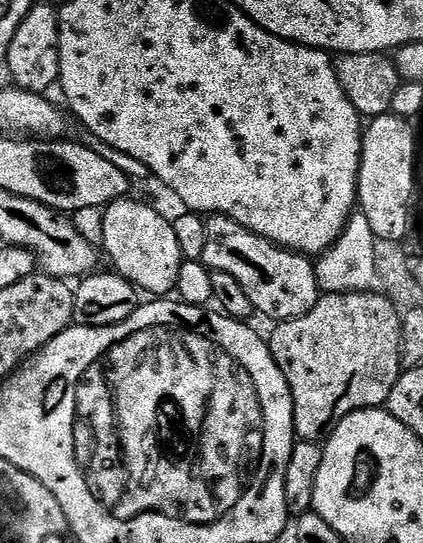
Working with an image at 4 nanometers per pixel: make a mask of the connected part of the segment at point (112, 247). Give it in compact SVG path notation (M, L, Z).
M133 197L116 199L103 208L104 240L102 251L112 258L115 274L130 280L145 296L168 297L176 291L182 262L172 223L152 207Z

